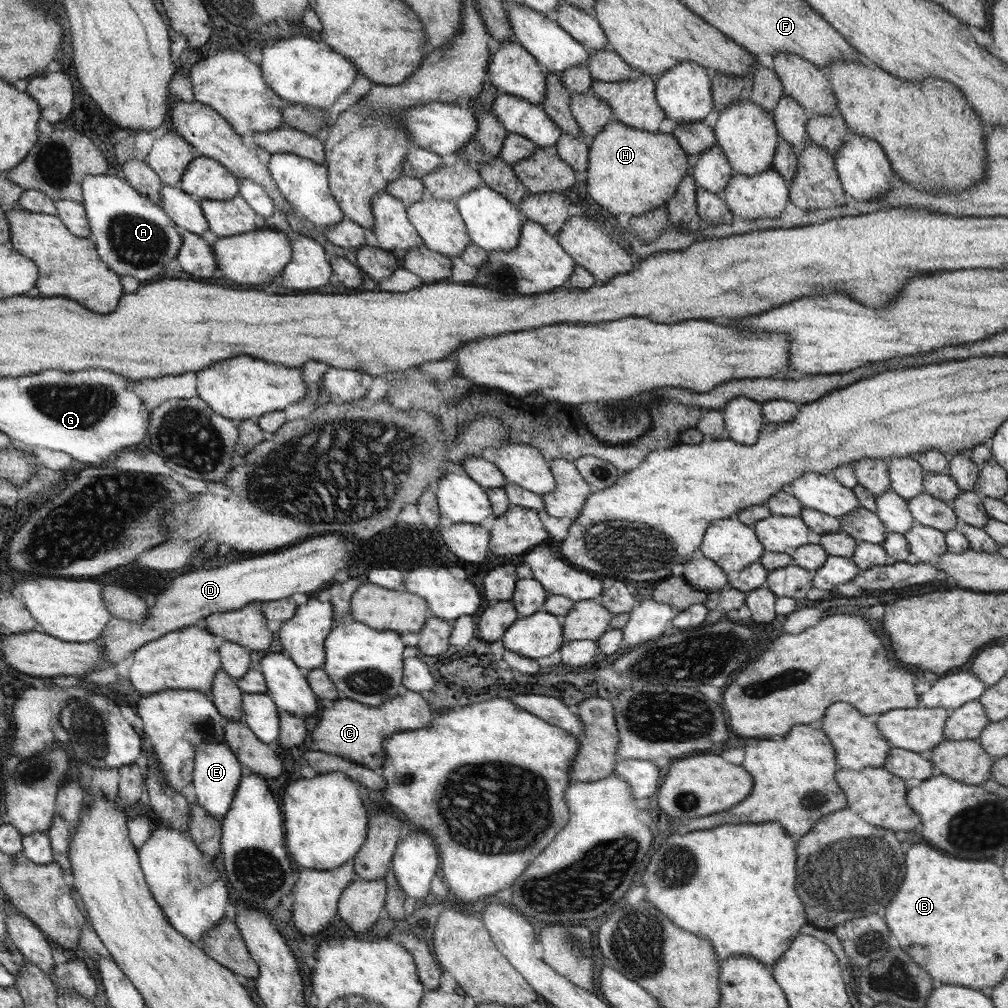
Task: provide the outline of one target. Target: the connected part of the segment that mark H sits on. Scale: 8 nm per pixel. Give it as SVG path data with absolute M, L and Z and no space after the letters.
M616 118L589 141L587 192L590 199L615 216L630 214L635 217L664 207L677 195L690 168L685 150L671 133L634 129Z

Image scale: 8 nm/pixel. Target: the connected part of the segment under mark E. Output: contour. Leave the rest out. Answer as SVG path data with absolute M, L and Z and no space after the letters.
M202 743L197 752L196 768L193 771L196 800L204 810L215 816L220 822L231 807L234 795L244 776L244 766L238 761L237 754L224 743Z

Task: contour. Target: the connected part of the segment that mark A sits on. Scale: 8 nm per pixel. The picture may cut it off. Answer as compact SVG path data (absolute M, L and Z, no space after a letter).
M107 174L85 176L82 189L82 205L72 200L55 202L56 216L61 217L69 231L82 238L90 238L101 259L120 276L134 276L142 284L160 276L162 268L176 258L184 244L184 239L176 232L173 219L122 175L120 178Z

